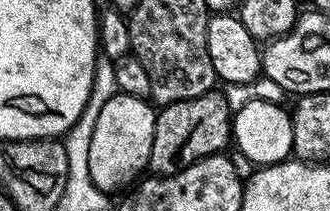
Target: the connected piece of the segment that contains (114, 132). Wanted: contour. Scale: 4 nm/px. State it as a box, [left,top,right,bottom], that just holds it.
[87,93,157,192]

